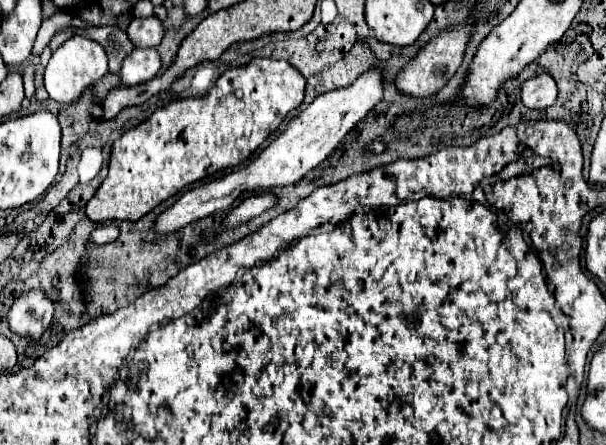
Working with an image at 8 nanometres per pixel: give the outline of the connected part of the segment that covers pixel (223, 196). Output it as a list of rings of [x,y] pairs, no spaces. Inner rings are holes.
[[[371,69],[371,73],[363,73],[363,77],[357,77],[357,81],[351,83],[349,87],[341,87],[317,95],[313,103],[307,109],[303,109],[297,117],[293,117],[287,129],[269,147],[265,147],[261,155],[255,161],[251,161],[247,167],[241,167],[239,171],[233,171],[215,181],[185,191],[175,205],[171,205],[165,213],[159,215],[155,223],[157,233],[173,233],[189,225],[191,221],[213,215],[215,211],[229,209],[245,191],[285,187],[297,183],[321,161],[325,161],[329,153],[337,149],[341,139],[379,103],[381,93],[383,93],[383,71]]]

